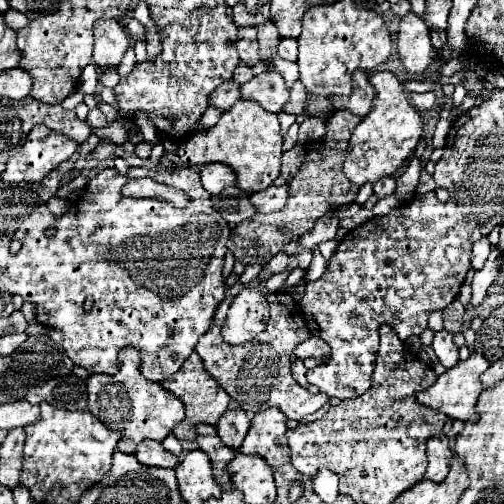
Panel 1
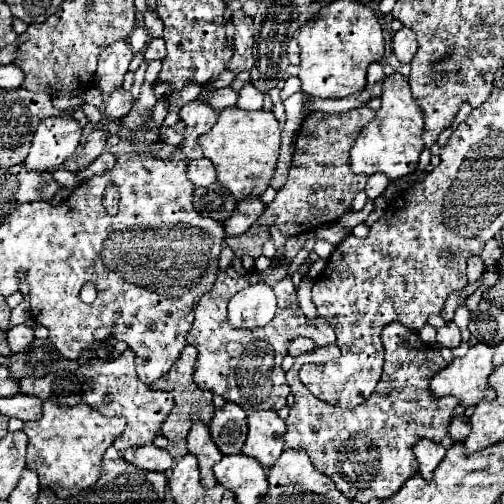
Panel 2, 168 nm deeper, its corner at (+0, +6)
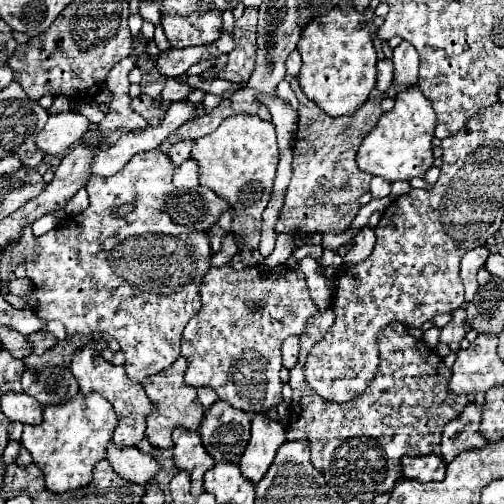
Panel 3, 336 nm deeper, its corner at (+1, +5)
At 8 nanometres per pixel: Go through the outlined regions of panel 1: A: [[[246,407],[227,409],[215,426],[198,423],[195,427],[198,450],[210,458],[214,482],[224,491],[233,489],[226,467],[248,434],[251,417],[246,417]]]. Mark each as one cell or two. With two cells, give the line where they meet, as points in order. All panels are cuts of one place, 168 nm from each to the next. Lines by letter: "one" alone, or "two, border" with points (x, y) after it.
A: two, border (215, 426), (218, 438), (234, 452)

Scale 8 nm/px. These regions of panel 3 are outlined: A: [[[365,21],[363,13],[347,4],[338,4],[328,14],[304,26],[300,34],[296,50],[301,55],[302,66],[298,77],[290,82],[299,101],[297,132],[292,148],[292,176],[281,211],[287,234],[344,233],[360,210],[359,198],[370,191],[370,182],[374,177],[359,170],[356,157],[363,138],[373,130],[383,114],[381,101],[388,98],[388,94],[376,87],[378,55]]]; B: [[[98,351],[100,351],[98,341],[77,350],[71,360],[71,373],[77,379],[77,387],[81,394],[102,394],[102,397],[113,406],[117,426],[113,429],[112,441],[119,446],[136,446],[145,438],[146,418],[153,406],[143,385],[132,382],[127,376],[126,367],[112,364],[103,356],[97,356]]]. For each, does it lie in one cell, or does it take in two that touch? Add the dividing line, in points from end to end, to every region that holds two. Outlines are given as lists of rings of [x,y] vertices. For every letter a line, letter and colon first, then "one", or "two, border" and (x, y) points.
A: two, border (298, 77), (302, 91), (333, 117), (351, 114), (365, 101), (375, 86)
B: one

